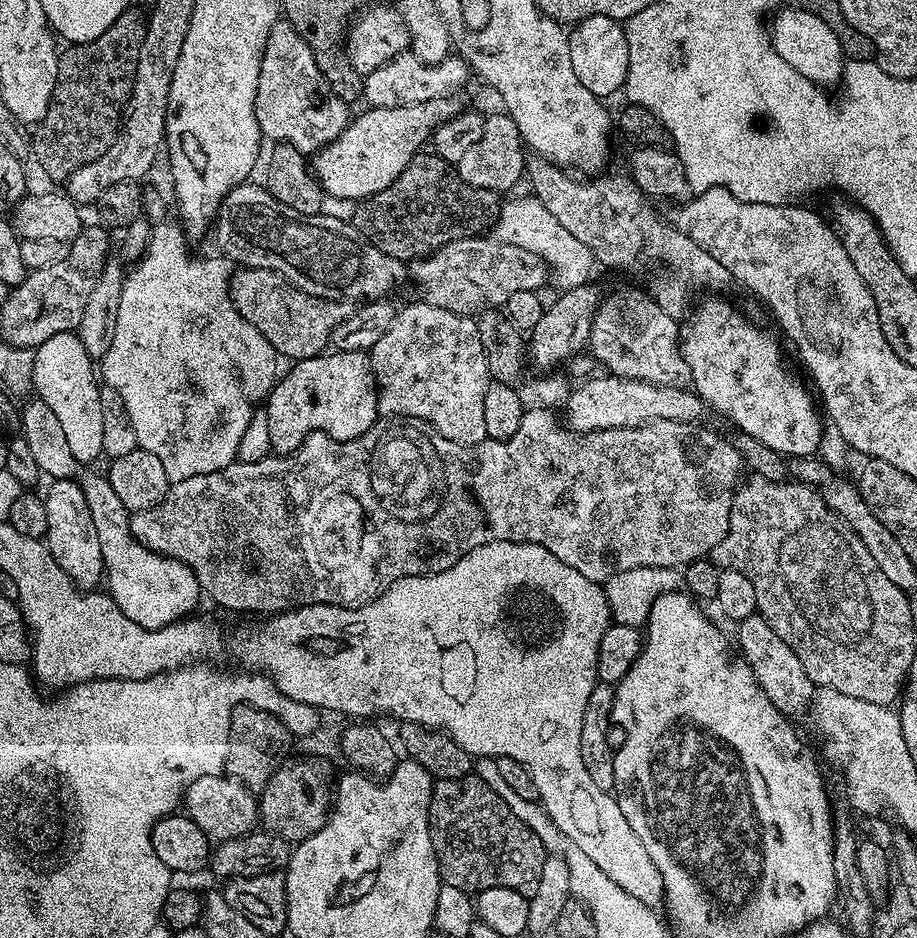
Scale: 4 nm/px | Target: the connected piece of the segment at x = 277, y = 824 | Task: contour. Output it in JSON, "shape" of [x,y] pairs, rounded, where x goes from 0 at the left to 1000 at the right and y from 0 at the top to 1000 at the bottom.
{"shape":[[[315,805],[309,817],[284,842],[280,854],[285,882],[315,898],[326,898],[347,889],[358,875],[364,856],[364,826],[362,814],[353,806]]]}

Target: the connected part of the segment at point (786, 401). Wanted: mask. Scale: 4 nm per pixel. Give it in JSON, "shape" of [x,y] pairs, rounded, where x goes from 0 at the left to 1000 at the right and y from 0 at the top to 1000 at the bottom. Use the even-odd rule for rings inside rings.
{"shape":[[[781,313],[773,316],[776,316],[773,320],[768,320],[764,324],[762,321],[762,323],[760,323],[758,327],[751,332],[742,352],[742,372],[746,374],[748,388],[752,390],[752,399],[755,400],[754,413],[757,415],[759,421],[768,428],[769,432],[771,432],[775,438],[778,435],[779,438],[786,439],[786,441],[790,442],[796,451],[804,452],[802,455],[806,457],[806,459],[812,461],[817,465],[824,467],[834,475],[840,475],[840,479],[851,482],[856,488],[867,488],[870,486],[879,486],[882,488],[889,487],[894,478],[896,451],[894,452],[895,440],[892,438],[892,431],[888,425],[887,419],[884,417],[881,419],[880,416],[877,415],[866,402],[864,402],[863,394],[855,389],[855,380],[851,376],[851,371],[846,368],[845,360],[842,359],[835,351],[828,350],[828,348],[820,341],[815,341],[815,339],[811,338],[810,335],[797,324],[796,321],[784,320],[784,318],[781,317],[784,314]]]}

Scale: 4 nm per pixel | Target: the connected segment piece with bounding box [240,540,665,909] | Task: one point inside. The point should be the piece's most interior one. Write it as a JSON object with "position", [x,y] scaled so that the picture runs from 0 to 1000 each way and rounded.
{"position":[545,694]}

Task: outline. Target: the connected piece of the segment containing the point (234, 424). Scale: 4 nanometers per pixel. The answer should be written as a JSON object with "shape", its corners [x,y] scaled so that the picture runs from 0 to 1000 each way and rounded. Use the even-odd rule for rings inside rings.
{"shape":[[[182,168],[170,171],[168,177],[164,177],[159,192],[160,195],[156,197],[155,204],[157,207],[156,229],[164,236],[161,261],[156,273],[143,283],[142,289],[135,295],[133,322],[129,325],[129,339],[124,348],[124,365],[120,365],[120,373],[116,373],[116,377],[108,381],[107,397],[117,413],[129,416],[129,420],[133,420],[133,429],[137,429],[137,441],[142,441],[142,450],[146,454],[149,474],[164,480],[168,488],[174,489],[184,513],[191,514],[212,510],[216,505],[229,505],[233,501],[242,501],[255,494],[260,484],[260,471],[264,471],[264,463],[268,463],[268,454],[273,454],[273,446],[281,437],[282,431],[279,430],[282,426],[285,430],[291,423],[303,404],[303,396],[301,397],[303,381],[294,369],[294,365],[290,365],[288,357],[255,326],[251,310],[250,278],[244,275],[213,277],[205,270],[204,258],[206,257],[203,255],[201,240],[196,238],[193,219],[190,216],[188,198],[190,181]]]}

